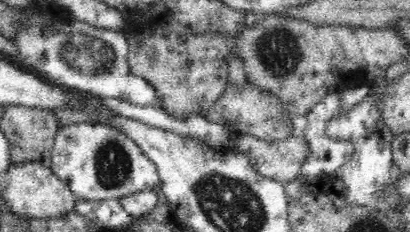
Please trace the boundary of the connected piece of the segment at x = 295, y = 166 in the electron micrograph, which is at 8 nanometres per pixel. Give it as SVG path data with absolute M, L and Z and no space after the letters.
M243 134L228 149L245 154L264 178L274 178L286 184L299 175L309 148L303 135L290 135L284 140L270 142L251 134Z

